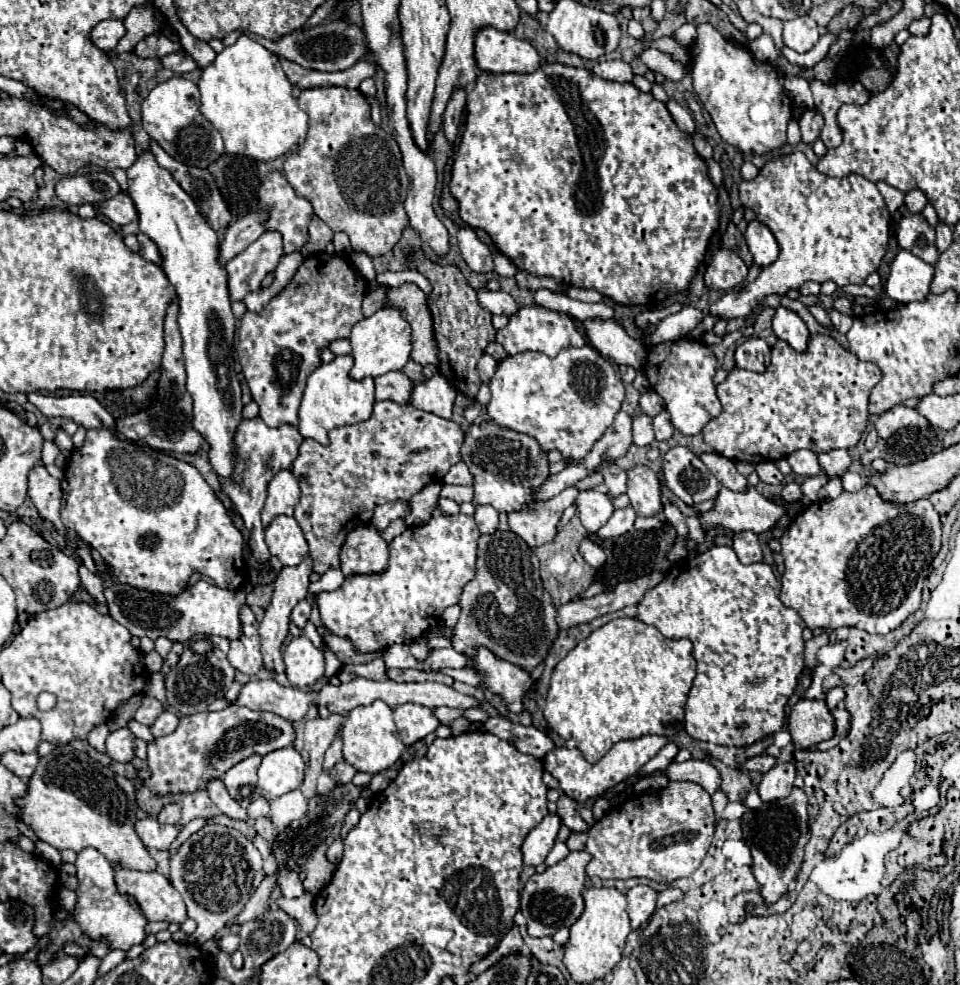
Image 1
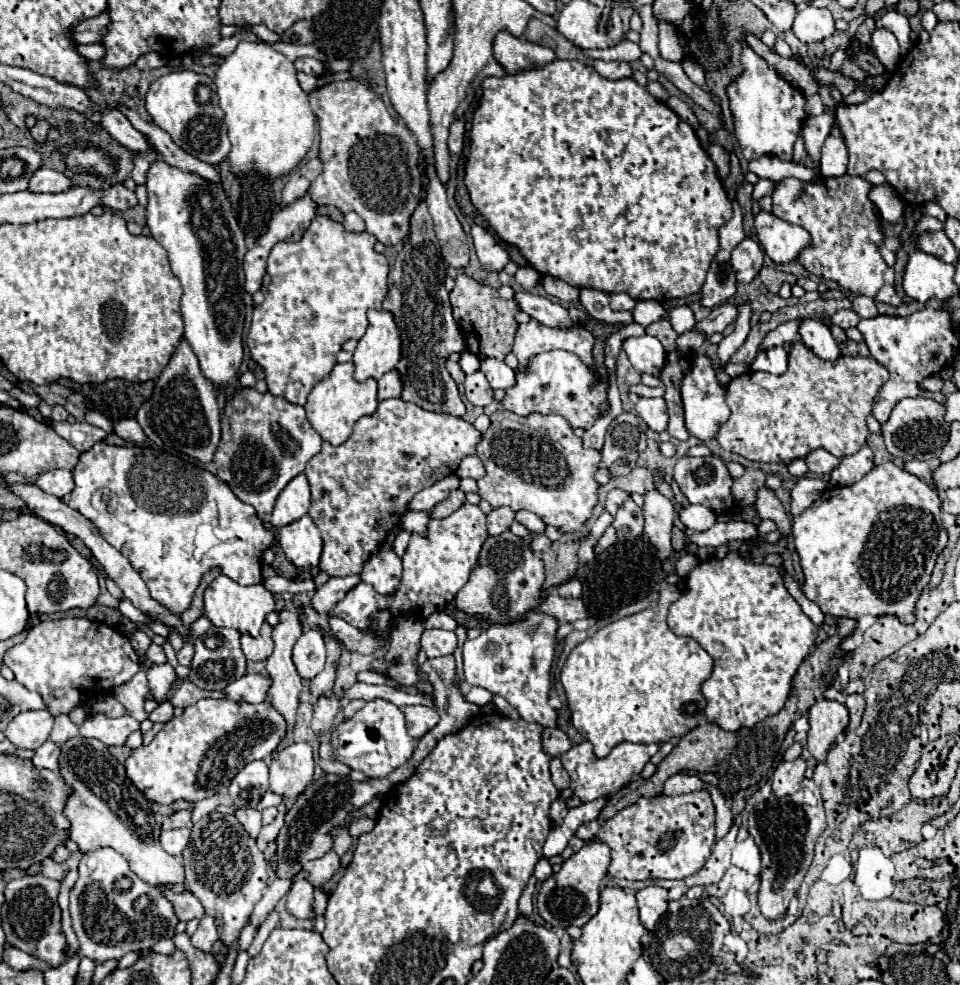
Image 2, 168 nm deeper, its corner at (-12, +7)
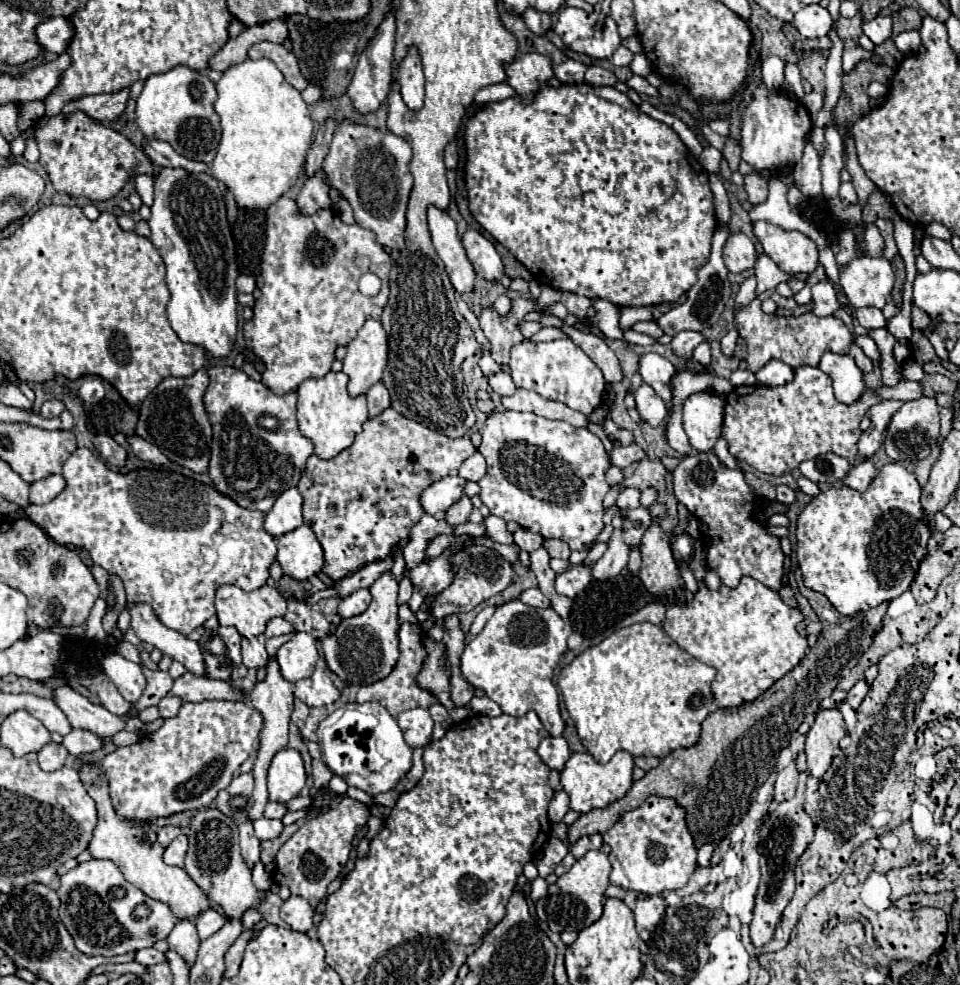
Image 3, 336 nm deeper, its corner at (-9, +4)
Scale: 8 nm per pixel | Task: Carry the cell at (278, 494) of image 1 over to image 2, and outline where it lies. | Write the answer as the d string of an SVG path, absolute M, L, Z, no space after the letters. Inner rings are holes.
M299 474L279 494L275 508L273 508L273 514L271 514L271 524L275 528L287 526L289 522L295 522L301 516L305 516L309 506L311 506L309 482L307 482L305 474Z

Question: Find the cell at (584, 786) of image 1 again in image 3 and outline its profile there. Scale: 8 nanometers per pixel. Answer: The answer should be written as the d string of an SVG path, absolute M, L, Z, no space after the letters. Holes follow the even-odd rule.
M618 751L606 765L598 763L590 753L574 753L560 775L562 787L570 797L570 809L578 813L588 813L592 809L604 809L610 803L622 799L632 787L632 767L634 757L626 751Z

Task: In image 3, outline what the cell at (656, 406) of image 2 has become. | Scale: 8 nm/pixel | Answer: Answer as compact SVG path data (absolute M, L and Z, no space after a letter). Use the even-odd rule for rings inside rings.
M642 383L636 391L634 391L634 399L636 399L636 409L640 411L640 417L650 423L652 427L660 425L668 413L666 403L652 391L652 387L648 387L646 383Z

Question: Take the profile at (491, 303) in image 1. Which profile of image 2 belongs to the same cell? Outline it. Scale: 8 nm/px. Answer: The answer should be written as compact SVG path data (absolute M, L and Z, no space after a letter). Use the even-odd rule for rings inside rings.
M515 292L513 300L517 302L517 306L527 312L531 318L539 320L545 326L559 326L559 328L569 328L573 322L569 318L569 312L565 306L551 302L549 298L531 294L531 292Z

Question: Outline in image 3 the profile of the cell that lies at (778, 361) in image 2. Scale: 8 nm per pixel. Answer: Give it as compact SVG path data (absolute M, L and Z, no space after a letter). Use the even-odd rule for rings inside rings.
M772 359L756 373L756 379L758 379L758 385L762 385L762 387L786 385L794 379L794 369L778 359Z

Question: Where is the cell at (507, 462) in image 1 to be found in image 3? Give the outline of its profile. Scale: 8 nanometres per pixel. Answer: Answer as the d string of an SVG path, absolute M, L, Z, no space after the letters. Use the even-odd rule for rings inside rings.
M518 411L488 415L480 435L482 445L478 451L488 463L488 473L478 481L482 487L480 499L492 515L502 517L504 521L516 521L520 527L530 529L544 539L560 539L568 543L572 551L582 551L586 545L596 543L600 531L604 529L602 501L610 489L604 477L610 467L610 457L596 435L592 435L588 429L576 429L564 421L550 421L534 413Z

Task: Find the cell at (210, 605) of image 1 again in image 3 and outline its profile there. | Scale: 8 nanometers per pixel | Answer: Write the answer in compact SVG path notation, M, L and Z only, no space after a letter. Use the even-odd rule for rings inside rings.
M222 585L216 591L216 615L220 625L232 625L246 639L252 639L266 631L266 623L274 617L284 617L286 599L274 587L260 587L256 591L242 591L236 585Z

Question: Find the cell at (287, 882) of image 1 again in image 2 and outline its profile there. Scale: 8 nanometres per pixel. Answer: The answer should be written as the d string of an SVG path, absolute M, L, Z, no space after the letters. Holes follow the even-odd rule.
M295 880L287 896L287 910L297 918L315 918L311 902L313 902L313 886L307 880Z

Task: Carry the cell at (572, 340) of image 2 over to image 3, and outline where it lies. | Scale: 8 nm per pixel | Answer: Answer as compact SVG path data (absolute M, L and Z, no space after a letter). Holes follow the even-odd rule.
M570 339L548 341L548 343L530 343L522 341L510 353L510 375L516 387L536 391L544 399L560 401L570 409L576 409L584 415L590 415L596 407L602 405L602 393L606 379L596 363Z

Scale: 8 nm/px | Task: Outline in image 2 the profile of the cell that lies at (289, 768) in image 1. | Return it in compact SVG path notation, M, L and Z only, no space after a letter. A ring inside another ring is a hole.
M299 742L283 748L269 764L271 790L283 798L297 798L313 782L313 750Z

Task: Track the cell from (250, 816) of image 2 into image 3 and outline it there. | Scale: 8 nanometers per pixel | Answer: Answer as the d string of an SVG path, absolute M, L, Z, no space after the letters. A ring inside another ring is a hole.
M250 821L240 825L240 851L248 869L252 869L260 861L260 841L254 837L254 829Z

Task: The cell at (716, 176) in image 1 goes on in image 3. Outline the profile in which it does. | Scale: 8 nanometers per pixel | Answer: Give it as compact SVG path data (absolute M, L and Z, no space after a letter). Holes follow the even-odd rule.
M708 145L708 147L704 147L704 151L702 151L702 155L700 155L700 165L708 171L708 173L718 173L718 169L720 169L720 159L722 159L722 153L718 151L718 149L714 149L712 145Z

